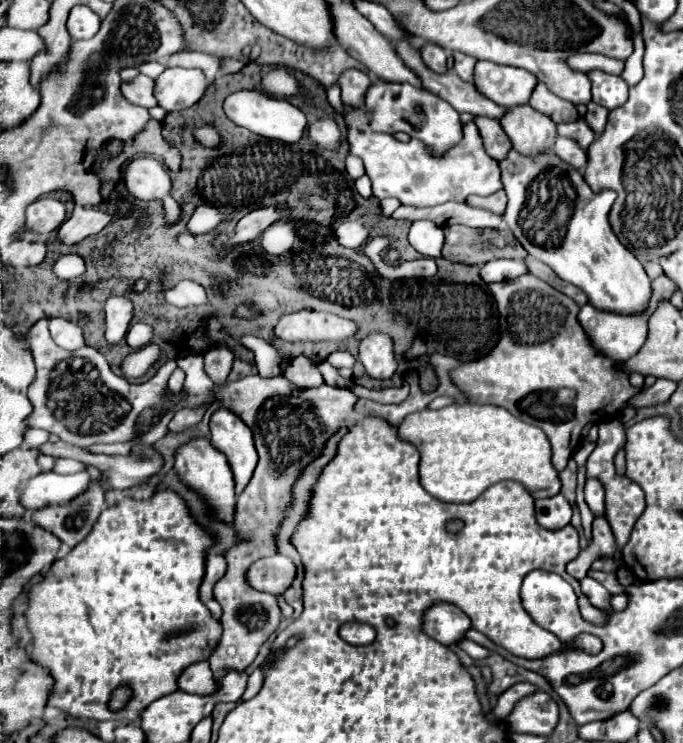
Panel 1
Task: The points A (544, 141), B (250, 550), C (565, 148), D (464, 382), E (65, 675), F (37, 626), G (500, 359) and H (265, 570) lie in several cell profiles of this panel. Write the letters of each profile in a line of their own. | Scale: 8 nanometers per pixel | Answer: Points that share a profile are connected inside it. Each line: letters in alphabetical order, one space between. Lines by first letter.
A
B
C
D G
E F
H

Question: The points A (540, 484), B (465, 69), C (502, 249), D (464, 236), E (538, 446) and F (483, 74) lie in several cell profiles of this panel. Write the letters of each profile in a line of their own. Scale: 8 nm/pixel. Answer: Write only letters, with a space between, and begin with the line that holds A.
A E
B
C D
F

